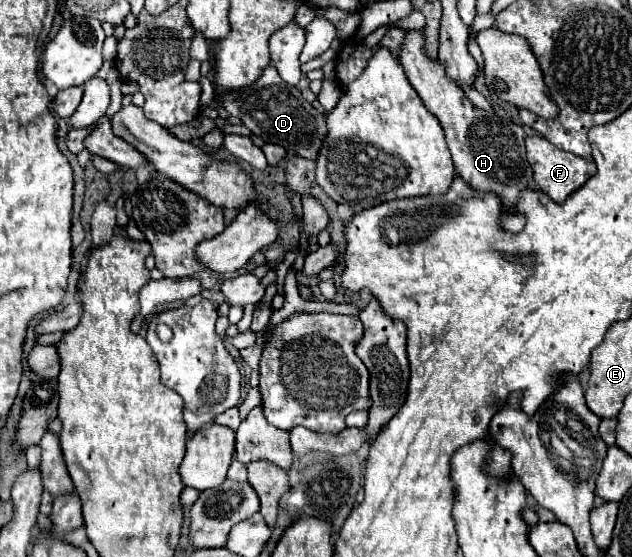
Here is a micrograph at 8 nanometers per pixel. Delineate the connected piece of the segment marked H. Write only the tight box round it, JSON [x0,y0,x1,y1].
[398,30,532,206]

